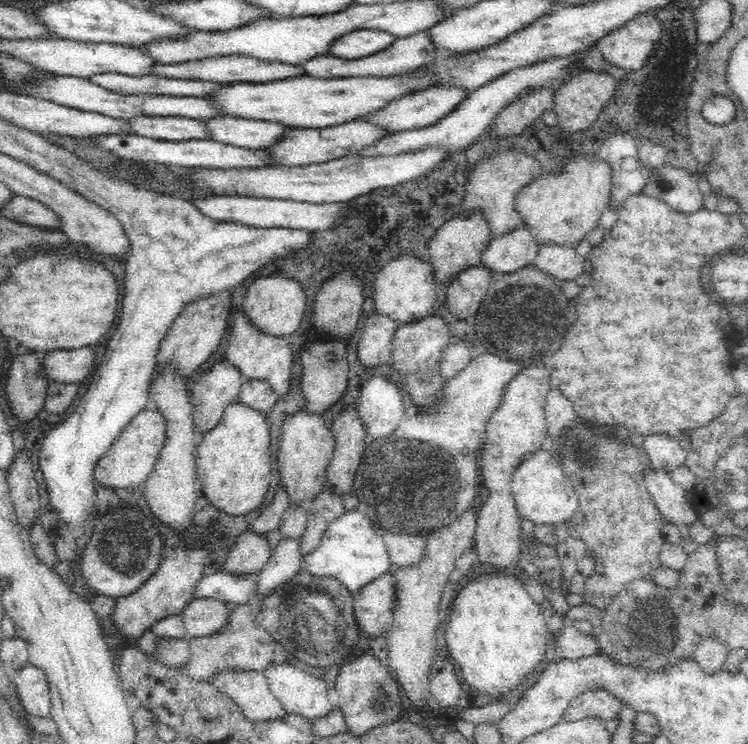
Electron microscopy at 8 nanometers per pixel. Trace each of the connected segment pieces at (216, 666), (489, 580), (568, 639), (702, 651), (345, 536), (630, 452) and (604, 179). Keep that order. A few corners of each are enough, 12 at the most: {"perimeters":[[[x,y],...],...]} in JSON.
{"perimeters":[[[247,603],[225,633],[191,637],[182,673],[213,684],[218,673],[262,672],[279,646]],[[518,576],[456,592],[448,655],[480,697],[545,658],[544,610]],[[569,623],[557,638],[562,658],[601,654],[595,638]],[[704,637],[694,652],[707,676],[725,670],[731,649]],[[357,509],[331,522],[301,563],[351,596],[390,570],[385,542]],[[584,422],[560,465],[596,558],[581,601],[603,610],[652,580],[665,524],[642,446]],[[597,156],[541,174],[514,209],[538,248],[574,249],[609,207]]]}

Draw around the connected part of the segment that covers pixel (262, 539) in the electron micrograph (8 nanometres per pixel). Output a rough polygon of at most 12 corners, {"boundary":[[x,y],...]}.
{"boundary":[[246,531],[235,540],[222,571],[246,580],[272,550],[266,536]]}

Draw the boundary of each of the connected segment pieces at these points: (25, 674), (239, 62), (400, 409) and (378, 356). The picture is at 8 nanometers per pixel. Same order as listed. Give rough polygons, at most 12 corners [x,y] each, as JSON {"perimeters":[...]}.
{"perimeters":[[[26,664],[14,685],[28,714],[51,714],[49,683]],[[245,54],[160,64],[153,74],[224,84],[286,81],[303,65]],[[370,377],[355,405],[369,445],[409,410],[394,379]],[[373,313],[357,341],[368,368],[390,363],[396,325]]]}

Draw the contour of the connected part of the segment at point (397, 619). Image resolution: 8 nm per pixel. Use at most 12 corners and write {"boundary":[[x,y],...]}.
{"boundary":[[471,507],[394,572],[388,668],[418,708],[430,695],[438,604],[475,538]]}

